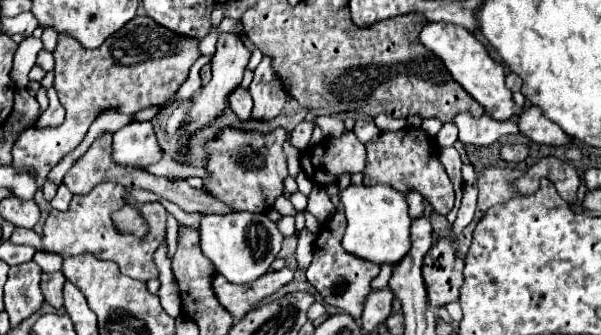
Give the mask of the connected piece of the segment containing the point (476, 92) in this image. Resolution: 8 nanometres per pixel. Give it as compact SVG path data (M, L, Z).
M428 22L424 24L422 32L420 32L420 44L424 48L428 48L430 52L434 52L444 66L448 68L448 72L452 74L452 78L478 102L484 106L486 114L496 118L496 120L508 120L512 118L514 112L514 102L512 102L512 92L504 86L504 66L496 60L492 60L486 52L486 48L482 46L482 42L478 42L466 28L456 26L456 24L448 24L448 22Z

